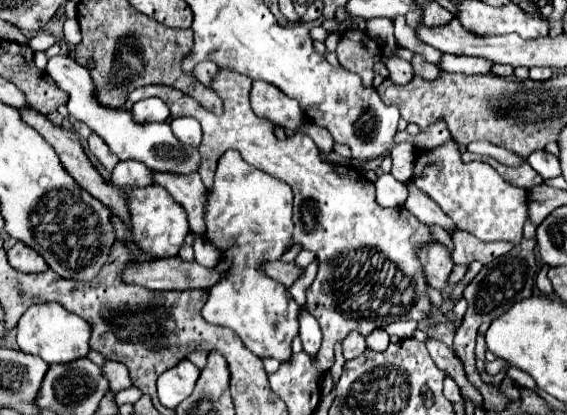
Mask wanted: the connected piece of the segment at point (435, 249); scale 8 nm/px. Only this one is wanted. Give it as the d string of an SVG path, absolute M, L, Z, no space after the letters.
M442 243L430 245L430 249L420 249L420 261L428 279L428 285L444 293L448 287L448 277L454 269L454 261L448 255L446 247Z

